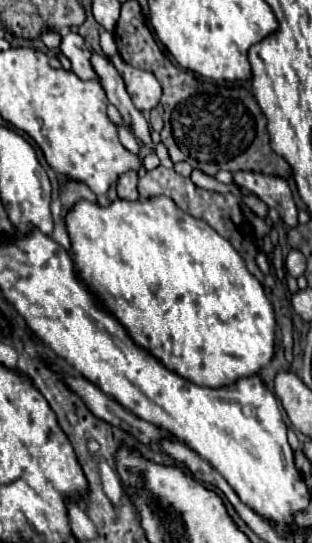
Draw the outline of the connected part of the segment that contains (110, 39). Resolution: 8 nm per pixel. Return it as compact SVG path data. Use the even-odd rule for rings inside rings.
M100 29L100 47L102 47L102 51L110 57L110 55L114 55L116 53L116 43L114 43L114 35L112 33L108 33L108 31L104 31L104 29Z

